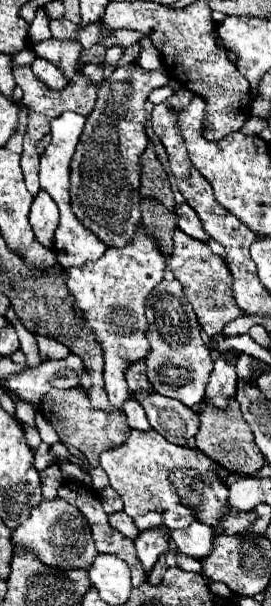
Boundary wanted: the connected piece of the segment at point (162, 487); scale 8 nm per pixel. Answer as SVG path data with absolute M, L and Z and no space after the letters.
M131 430L131 436L123 446L117 446L117 448L101 454L101 468L107 472L109 486L121 496L121 500L125 504L123 510L131 518L148 512L161 512L168 528L186 528L192 522L197 521L195 512L179 502L179 496L175 494L175 486L171 486L167 482L167 476L173 468L195 468L199 472L211 470L219 478L225 480L225 474L221 474L223 468L217 462L213 462L211 458L203 456L201 450L171 444L155 430L147 430L147 432Z

